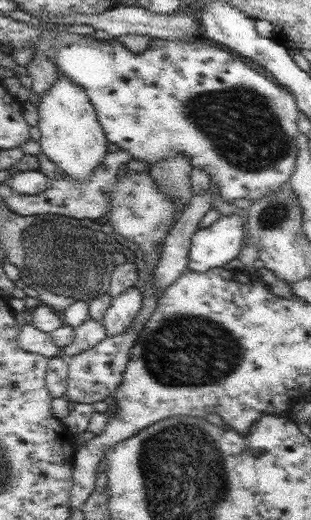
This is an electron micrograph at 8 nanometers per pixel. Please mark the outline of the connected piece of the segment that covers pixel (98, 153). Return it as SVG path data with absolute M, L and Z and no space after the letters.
M63 75L41 99L39 116L43 152L64 174L83 185L92 182L97 170L107 162L110 140L88 90Z

